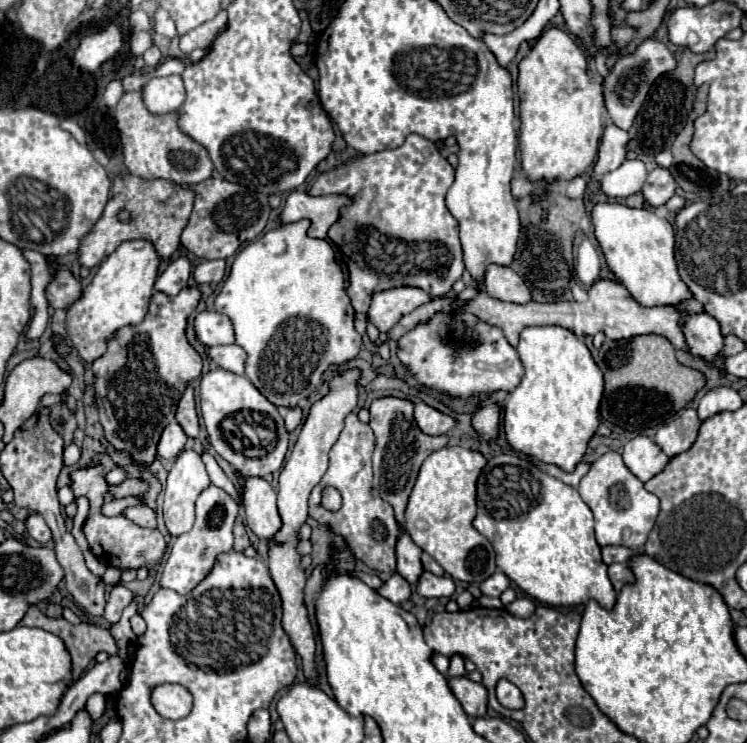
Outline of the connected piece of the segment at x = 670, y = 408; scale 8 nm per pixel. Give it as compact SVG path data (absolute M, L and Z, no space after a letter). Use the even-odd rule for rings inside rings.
M640 335L626 341L606 339L600 349L600 369L606 381L600 415L626 431L644 431L672 421L706 383L700 371L686 369L676 361L674 345L662 335Z

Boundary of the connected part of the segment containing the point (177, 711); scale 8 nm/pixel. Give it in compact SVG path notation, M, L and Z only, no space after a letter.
M160 685L152 693L154 709L168 719L182 719L192 709L192 695L182 685Z

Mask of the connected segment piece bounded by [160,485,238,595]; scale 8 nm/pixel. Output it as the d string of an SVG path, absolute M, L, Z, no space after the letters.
M216 485L204 489L196 501L196 523L192 531L176 537L160 577L160 587L172 589L180 595L190 593L190 589L194 589L194 585L198 585L198 581L202 581L202 577L210 573L216 555L224 551L232 551L232 527L236 515L238 515L238 505L224 489Z

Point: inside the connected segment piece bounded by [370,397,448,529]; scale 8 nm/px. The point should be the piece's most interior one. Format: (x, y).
(401, 447)

